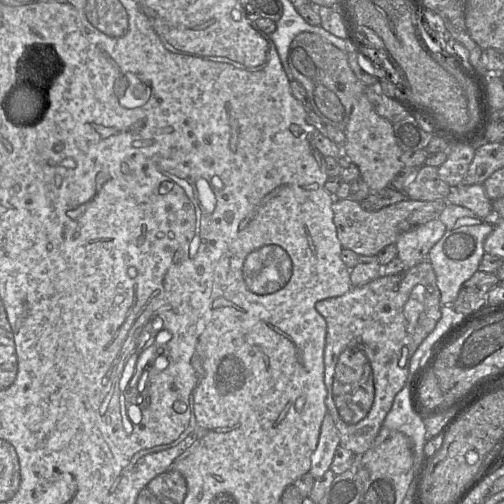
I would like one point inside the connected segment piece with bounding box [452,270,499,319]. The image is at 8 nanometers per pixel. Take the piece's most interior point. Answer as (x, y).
(471, 296)

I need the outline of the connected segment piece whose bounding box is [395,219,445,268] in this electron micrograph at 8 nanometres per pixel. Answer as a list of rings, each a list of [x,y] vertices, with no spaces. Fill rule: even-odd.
[[[433,219],[401,233],[395,242],[398,258],[407,268],[427,260],[429,251],[444,233],[445,225],[440,219]]]

